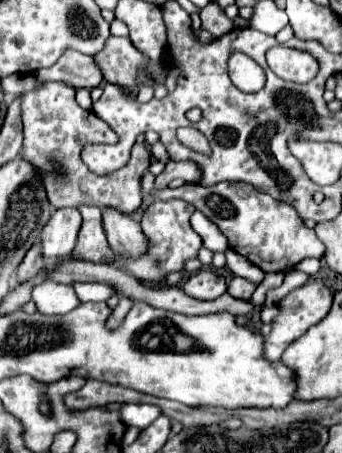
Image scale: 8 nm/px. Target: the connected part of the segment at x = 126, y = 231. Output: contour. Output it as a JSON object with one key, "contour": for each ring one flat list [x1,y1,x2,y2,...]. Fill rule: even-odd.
{"contour":[[103,208,103,228,113,252,123,256,141,256,147,248,147,240,139,222,117,208]]}

